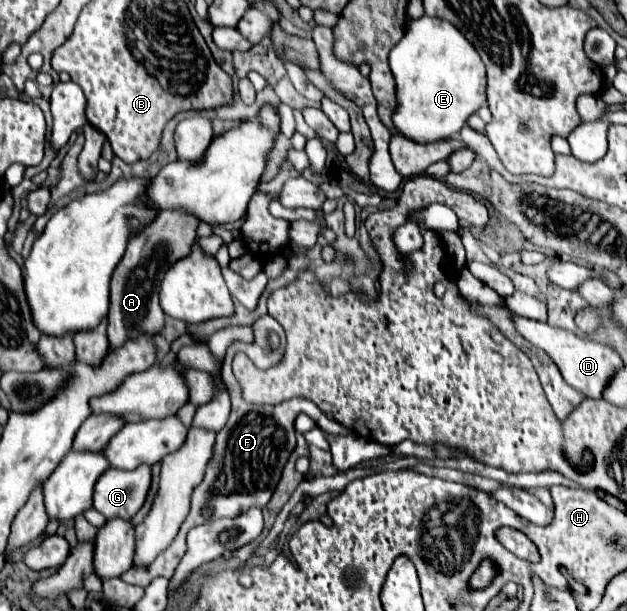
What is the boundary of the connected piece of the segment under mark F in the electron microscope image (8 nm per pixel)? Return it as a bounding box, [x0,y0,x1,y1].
[122,314,354,588]

